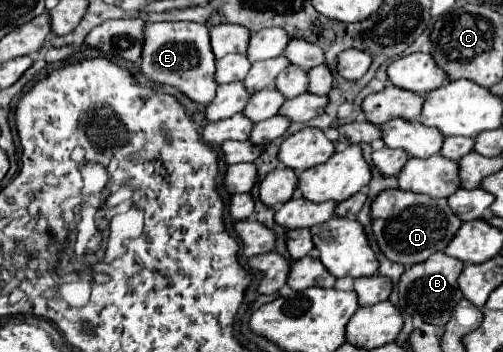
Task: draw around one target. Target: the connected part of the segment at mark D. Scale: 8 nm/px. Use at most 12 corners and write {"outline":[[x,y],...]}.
{"outline":[[402,189],[372,203],[384,255],[412,267],[462,221],[446,199]]}

